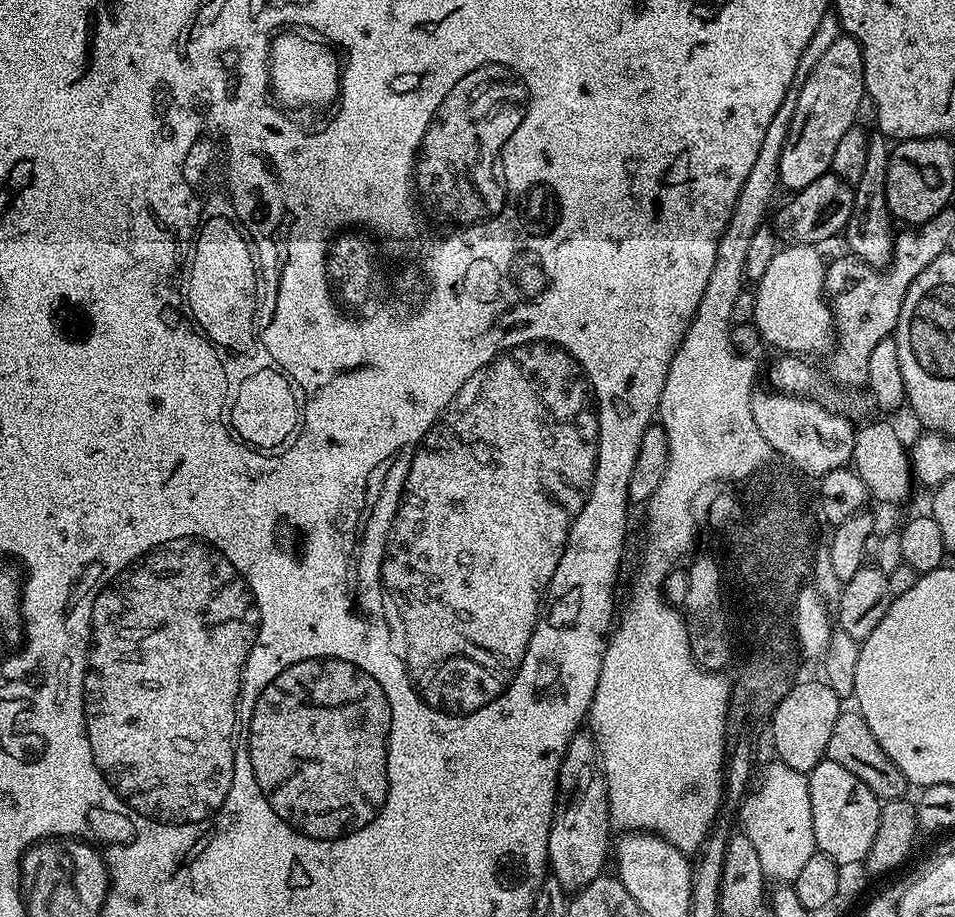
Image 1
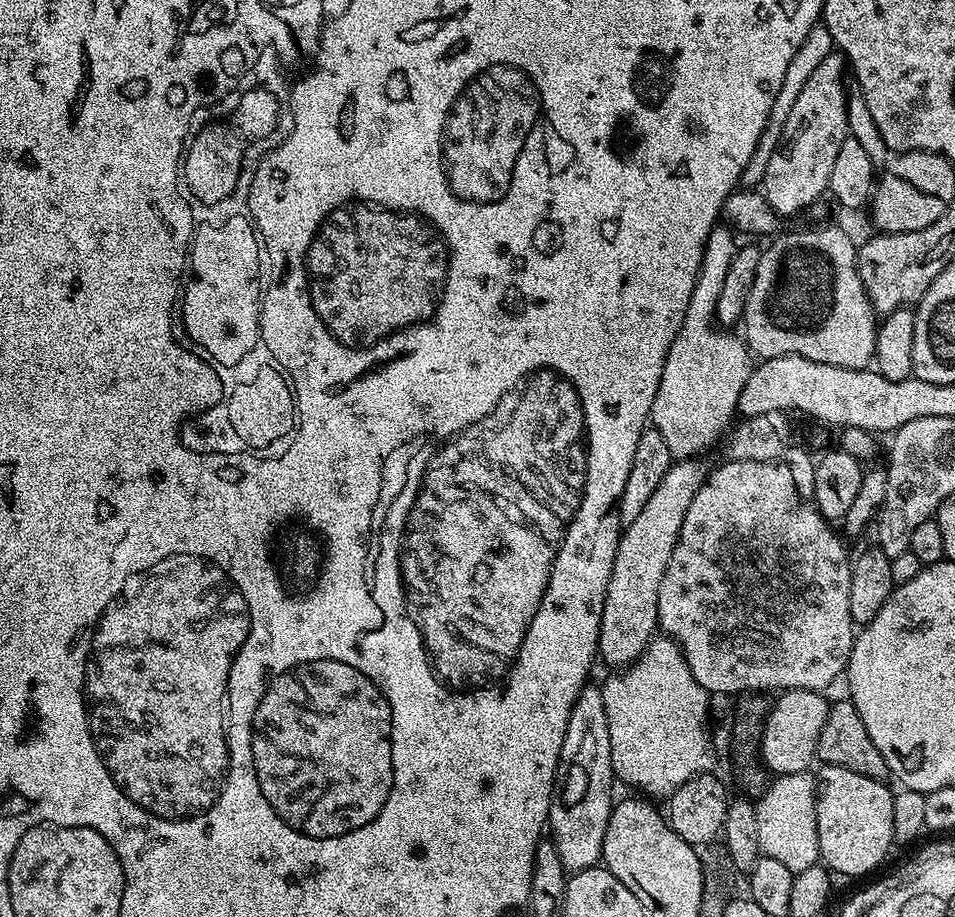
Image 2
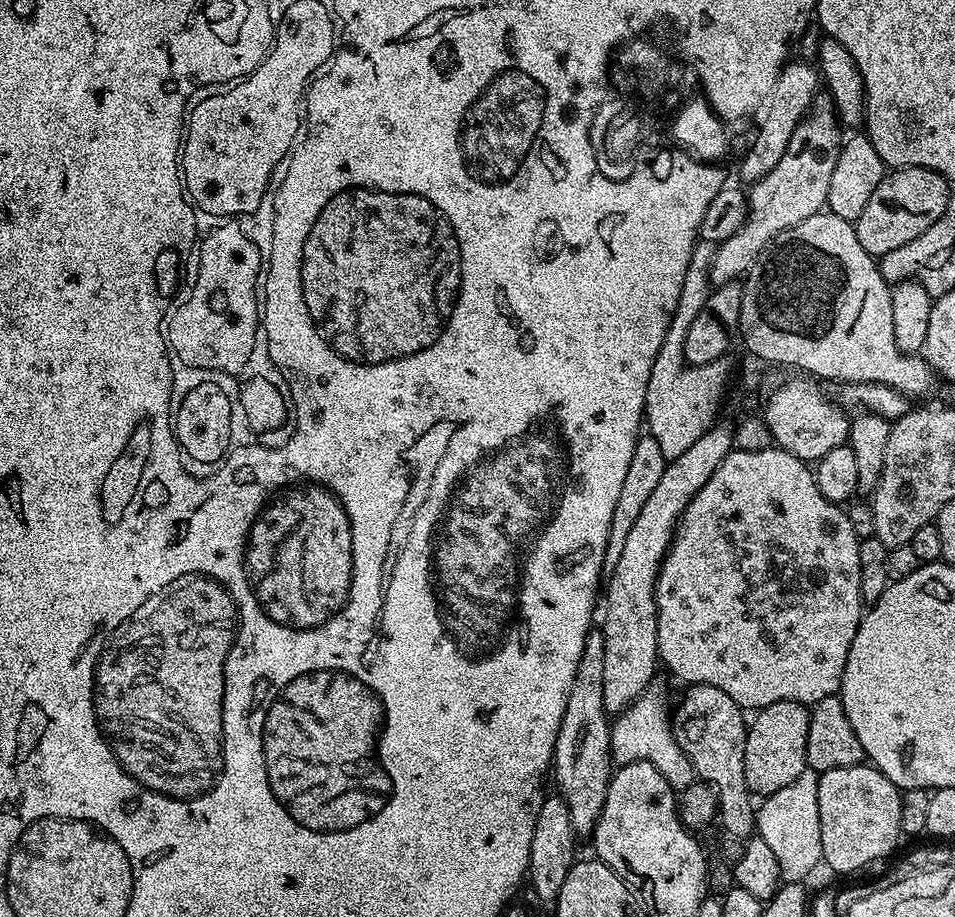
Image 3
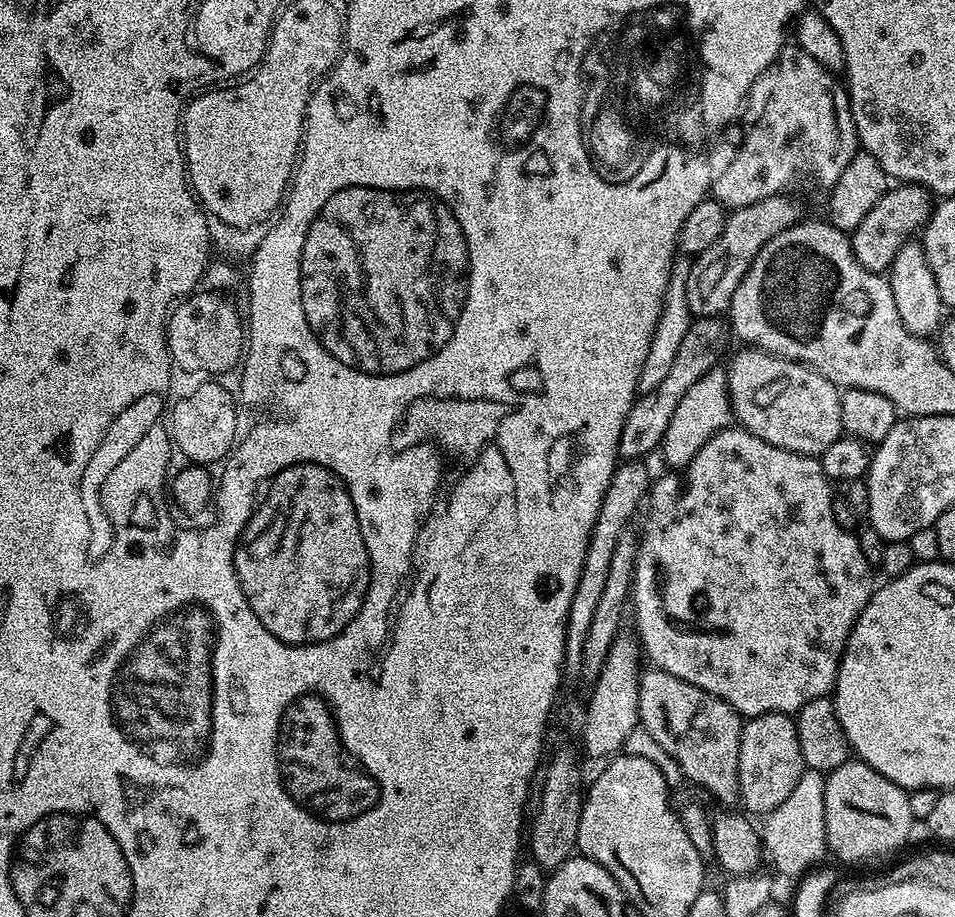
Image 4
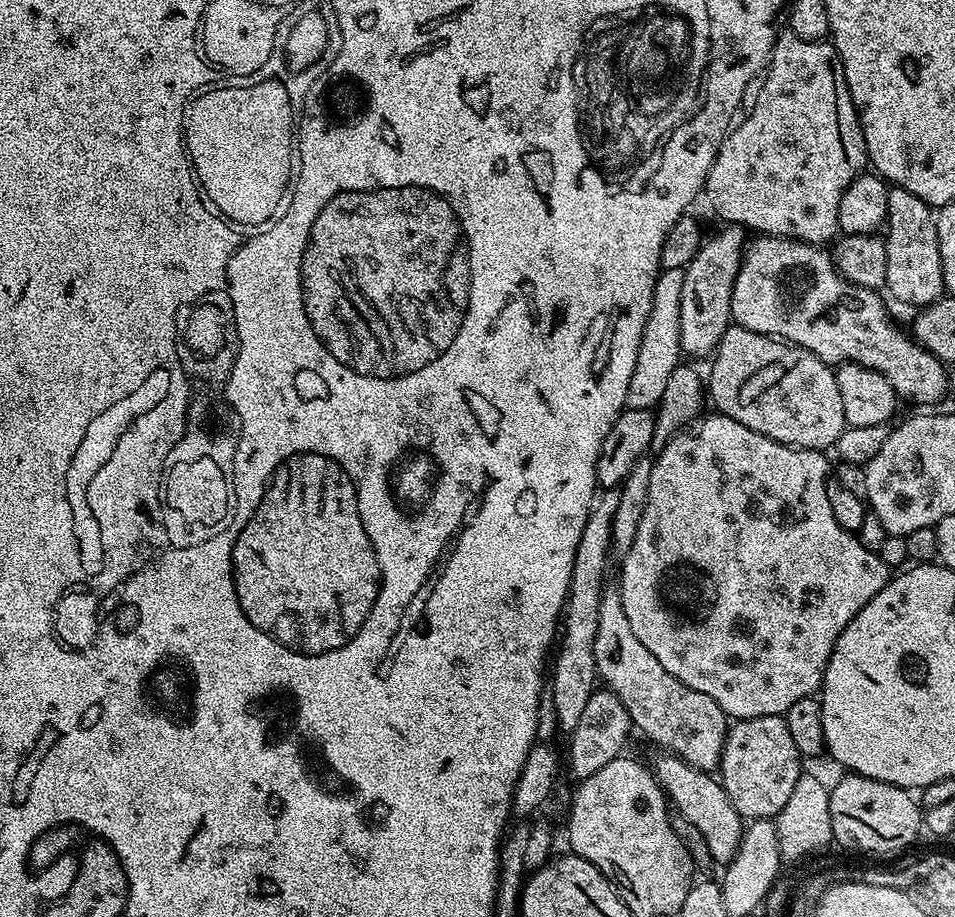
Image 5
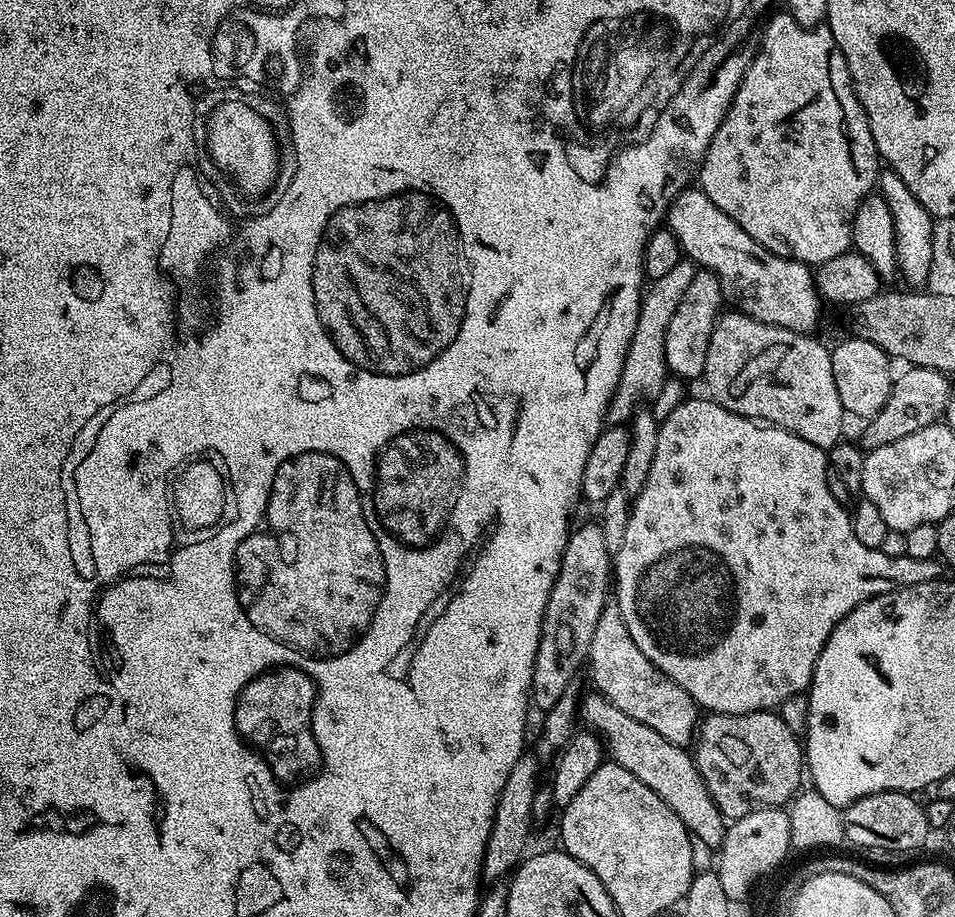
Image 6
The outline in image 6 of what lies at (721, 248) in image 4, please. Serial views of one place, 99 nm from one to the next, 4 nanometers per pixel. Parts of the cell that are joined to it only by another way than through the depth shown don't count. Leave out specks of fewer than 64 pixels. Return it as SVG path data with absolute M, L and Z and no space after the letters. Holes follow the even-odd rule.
M697 271L694 282L690 282L686 294L682 294L682 302L678 302L678 310L674 310L670 318L670 326L666 326L666 366L673 377L684 382L699 381L703 377L710 334L722 315L720 304L724 303L719 278L712 272Z

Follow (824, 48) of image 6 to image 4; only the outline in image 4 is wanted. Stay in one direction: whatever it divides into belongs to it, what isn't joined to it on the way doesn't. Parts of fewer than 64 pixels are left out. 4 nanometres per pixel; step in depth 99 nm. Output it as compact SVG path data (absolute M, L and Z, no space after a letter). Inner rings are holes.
M788 46L781 51L775 65L776 77L772 80L772 89L768 92L768 101L756 120L756 125L744 136L740 149L732 156L732 161L721 172L715 173L710 189L711 195L725 209L745 208L754 202L762 202L771 196L789 191L795 180L803 176L813 176L824 190L831 190L842 178L842 170L850 166L850 158L858 151L856 127L852 117L852 107L848 101L848 89L838 81L837 73L822 66L815 58L810 58L806 50Z

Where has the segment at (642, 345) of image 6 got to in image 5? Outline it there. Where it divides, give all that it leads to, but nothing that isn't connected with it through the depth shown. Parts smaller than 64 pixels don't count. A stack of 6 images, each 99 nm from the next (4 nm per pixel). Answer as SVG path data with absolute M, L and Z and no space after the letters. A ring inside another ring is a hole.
M665 268L656 279L654 298L650 306L650 318L646 318L646 326L642 330L642 342L638 350L638 362L634 362L634 374L630 378L630 390L626 390L629 408L655 409L666 382L676 367L682 364L680 351L680 315L682 314L682 278L684 269Z

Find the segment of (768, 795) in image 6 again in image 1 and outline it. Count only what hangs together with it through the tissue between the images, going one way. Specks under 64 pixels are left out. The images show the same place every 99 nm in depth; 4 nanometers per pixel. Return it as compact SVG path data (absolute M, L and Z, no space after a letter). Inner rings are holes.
M823 679L808 680L805 684L793 683L792 689L776 704L770 719L772 744L776 747L775 759L802 773L809 773L828 755L830 733L842 711L841 697L836 696Z

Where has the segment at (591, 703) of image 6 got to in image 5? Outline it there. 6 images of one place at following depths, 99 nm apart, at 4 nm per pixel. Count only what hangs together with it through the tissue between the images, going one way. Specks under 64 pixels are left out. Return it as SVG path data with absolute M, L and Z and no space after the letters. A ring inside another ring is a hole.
M660 754L656 764L654 763L654 775L663 788L665 797L685 816L692 829L705 836L713 858L728 865L738 854L746 824L738 810L734 810L719 779L713 773L698 770L693 764L671 754Z

